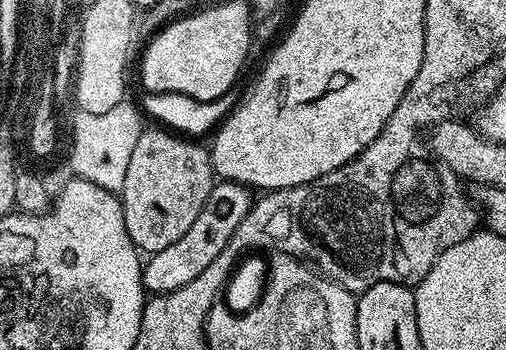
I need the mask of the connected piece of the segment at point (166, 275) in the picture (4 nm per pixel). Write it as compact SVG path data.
M216 181L211 187L209 196L197 212L197 220L193 220L189 232L177 240L177 244L169 244L169 248L161 248L161 252L150 255L143 262L143 288L148 295L168 294L181 284L189 284L189 280L196 278L209 264L213 264L213 259L217 257L217 252L225 248L225 244L233 236L237 224L245 220L245 216L251 211L253 205L252 191L243 186L240 182Z

